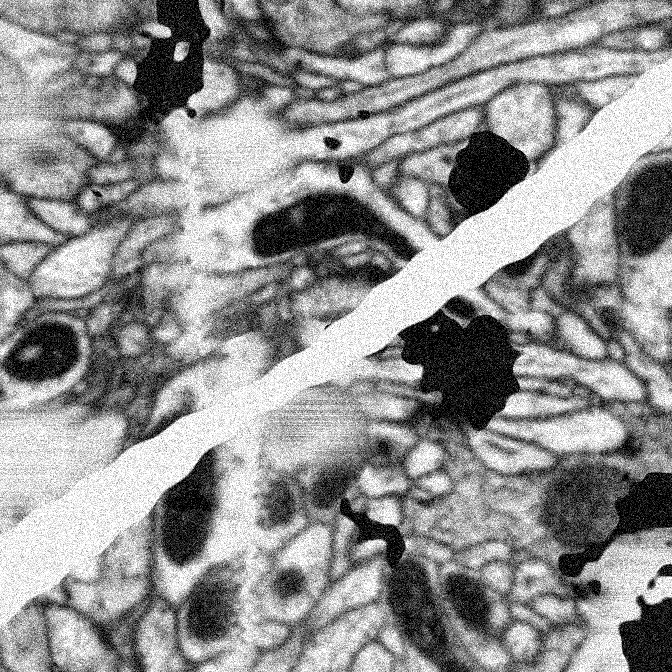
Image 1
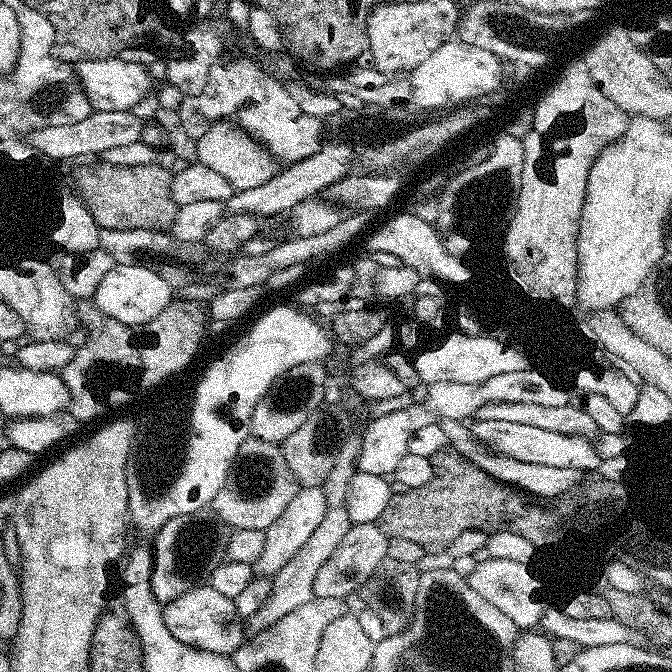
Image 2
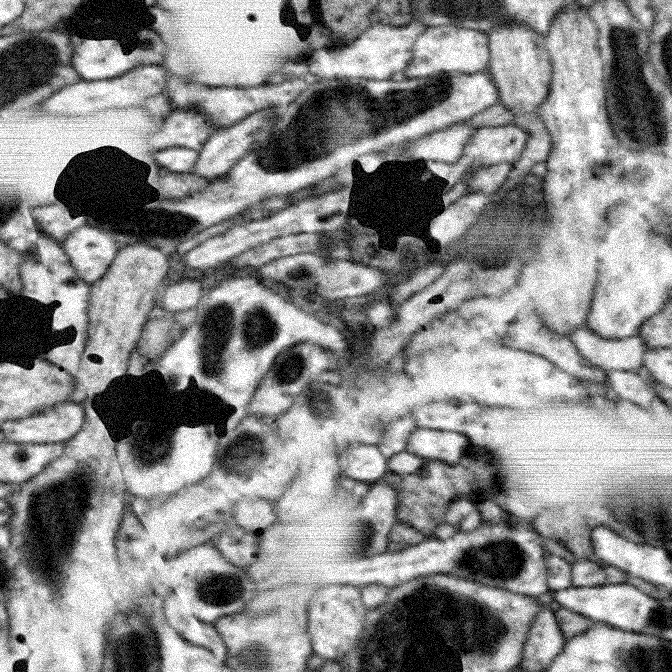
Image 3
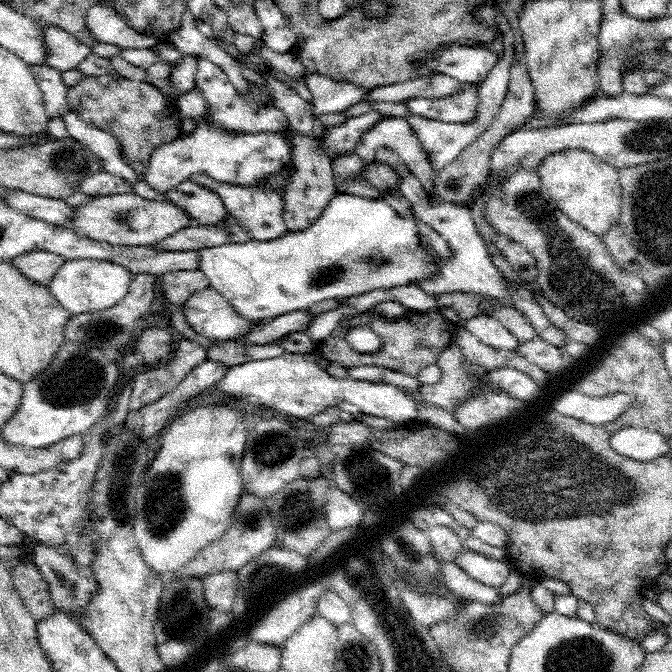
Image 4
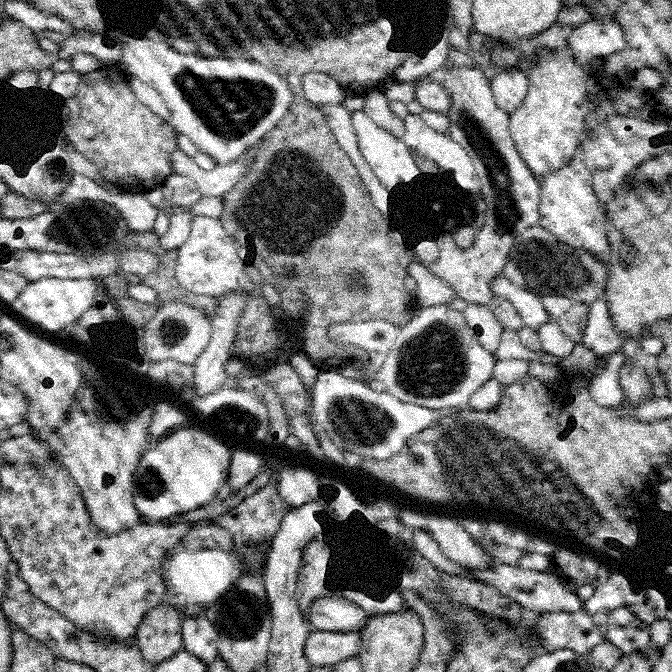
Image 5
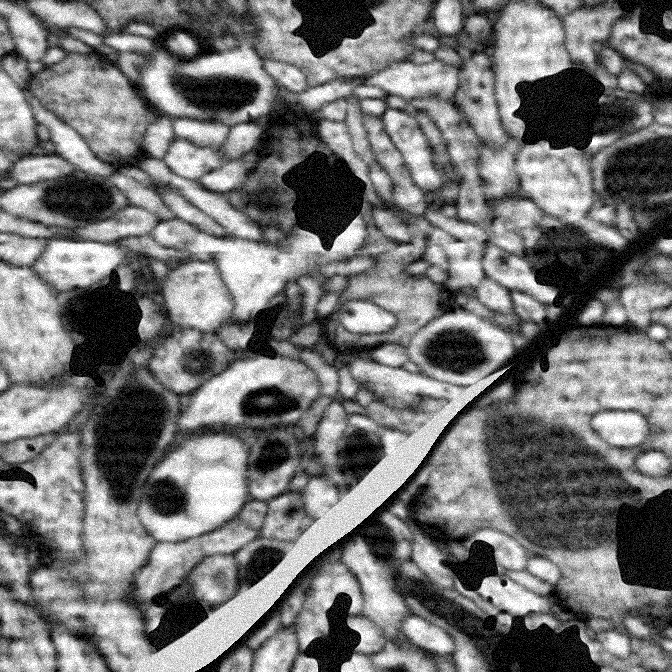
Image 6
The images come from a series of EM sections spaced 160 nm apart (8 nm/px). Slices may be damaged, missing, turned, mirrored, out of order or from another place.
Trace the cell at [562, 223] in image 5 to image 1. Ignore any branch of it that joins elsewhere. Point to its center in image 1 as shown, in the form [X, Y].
[520, 117]

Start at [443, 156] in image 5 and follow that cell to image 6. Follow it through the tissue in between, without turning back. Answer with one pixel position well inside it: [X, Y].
[406, 133]

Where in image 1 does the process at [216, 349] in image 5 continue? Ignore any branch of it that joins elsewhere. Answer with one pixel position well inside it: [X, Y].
[313, 207]

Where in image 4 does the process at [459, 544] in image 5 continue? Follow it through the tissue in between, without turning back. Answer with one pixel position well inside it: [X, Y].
[494, 573]

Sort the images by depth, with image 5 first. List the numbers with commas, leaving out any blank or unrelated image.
5, 6, 4, 1, 2, 3

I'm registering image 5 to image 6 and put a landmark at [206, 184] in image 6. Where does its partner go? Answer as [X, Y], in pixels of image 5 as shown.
[221, 199]

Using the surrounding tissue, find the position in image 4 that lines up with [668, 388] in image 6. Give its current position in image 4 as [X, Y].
[644, 374]

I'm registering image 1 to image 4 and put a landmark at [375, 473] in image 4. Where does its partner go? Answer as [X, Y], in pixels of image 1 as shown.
[386, 454]

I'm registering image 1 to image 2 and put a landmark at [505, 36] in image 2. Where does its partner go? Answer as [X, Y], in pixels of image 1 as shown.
[476, 3]

